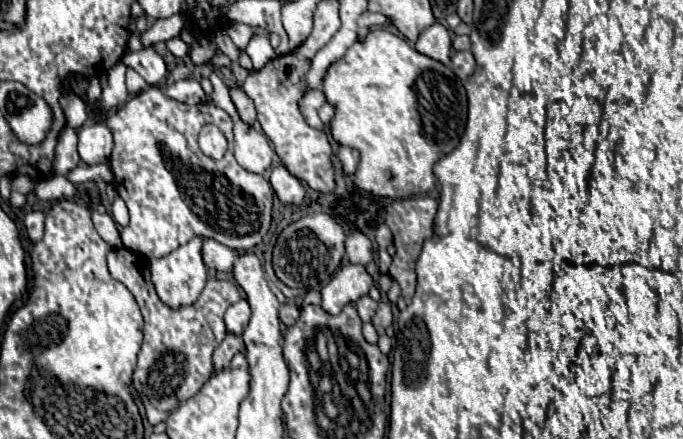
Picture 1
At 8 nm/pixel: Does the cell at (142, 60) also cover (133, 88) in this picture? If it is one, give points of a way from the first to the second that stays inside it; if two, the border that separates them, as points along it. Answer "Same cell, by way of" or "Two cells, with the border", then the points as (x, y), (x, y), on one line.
Two cells, with the border (127, 67), (136, 70), (149, 85)

